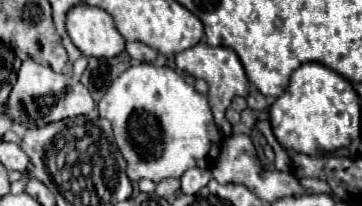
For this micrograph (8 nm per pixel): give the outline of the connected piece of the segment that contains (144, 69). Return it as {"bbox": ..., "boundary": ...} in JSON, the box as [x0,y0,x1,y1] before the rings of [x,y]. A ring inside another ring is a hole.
{"bbox":[98,63,222,183],"boundary":[[[138,63],[128,67],[110,85],[106,95],[100,99],[98,109],[100,109],[100,117],[106,117],[112,123],[118,149],[128,163],[130,181],[150,179],[158,183],[166,177],[180,177],[190,167],[208,169],[214,165],[220,153],[222,137],[216,129],[216,123],[212,125],[212,111],[208,105],[208,97],[200,95],[194,89],[194,85],[186,83],[184,77],[172,71],[170,67],[158,67],[152,63]]]}

